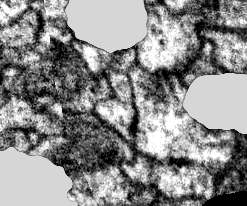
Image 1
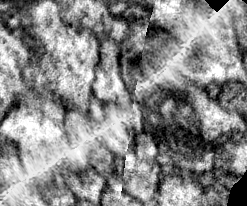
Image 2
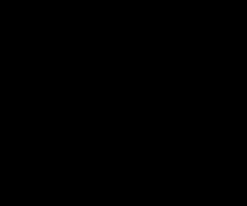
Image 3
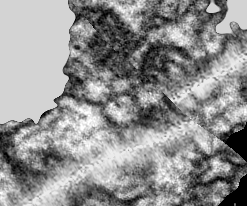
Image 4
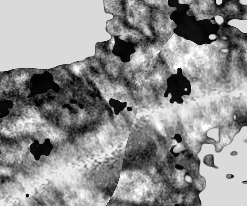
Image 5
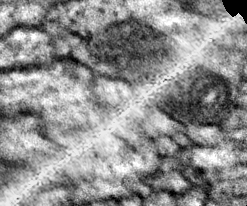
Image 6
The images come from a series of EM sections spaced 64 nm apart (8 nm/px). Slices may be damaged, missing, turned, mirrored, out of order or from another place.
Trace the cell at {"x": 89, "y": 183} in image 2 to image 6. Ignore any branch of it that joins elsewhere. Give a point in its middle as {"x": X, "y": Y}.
{"x": 169, "y": 177}

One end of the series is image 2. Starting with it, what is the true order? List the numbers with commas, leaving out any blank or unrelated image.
2, 5, 1, 6, 4

